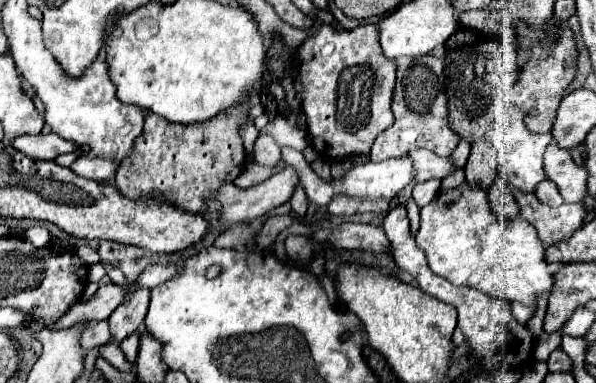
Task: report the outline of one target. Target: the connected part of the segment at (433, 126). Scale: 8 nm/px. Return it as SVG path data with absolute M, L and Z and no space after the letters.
M434 55L416 57L408 67L398 69L392 111L396 121L392 127L382 131L374 141L370 151L372 161L402 157L414 149L428 149L440 157L448 157L456 149L460 137L448 123L446 75L444 75L444 61L440 57Z

